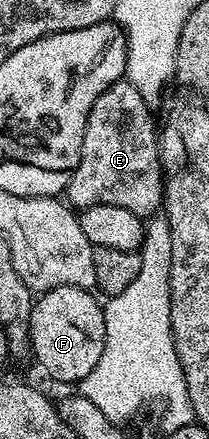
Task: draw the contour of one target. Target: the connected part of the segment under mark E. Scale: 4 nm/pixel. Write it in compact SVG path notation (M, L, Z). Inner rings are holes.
M121 80L113 84L109 90L104 90L94 100L94 108L90 108L90 116L86 120L86 132L82 136L82 156L78 160L78 168L72 174L72 178L68 182L66 191L67 205L75 208L77 211L85 210L91 206L98 204L118 204L122 208L126 208L126 212L134 212L142 220L157 213L161 209L162 199L164 197L164 175L160 168L160 148L158 145L158 126L152 123L153 111L147 102L142 100L142 96L138 96L138 92L126 80Z

